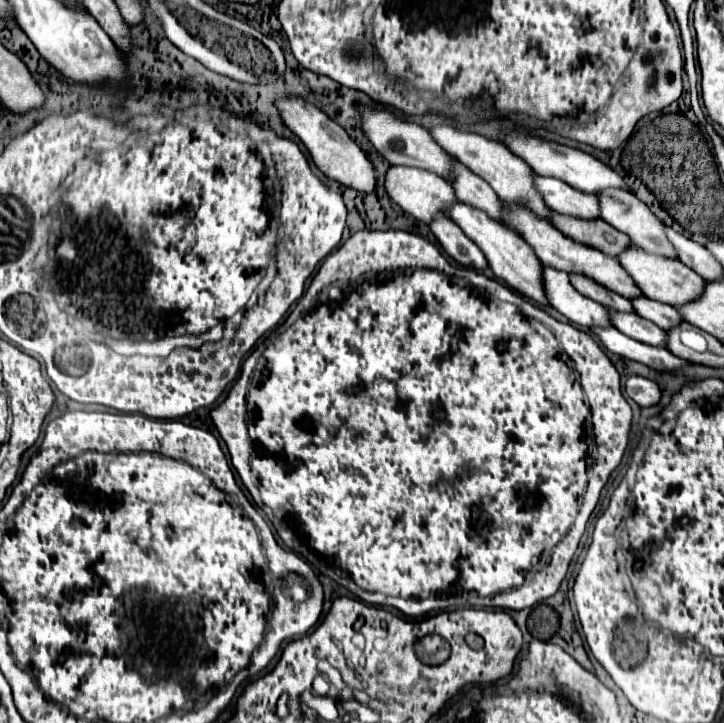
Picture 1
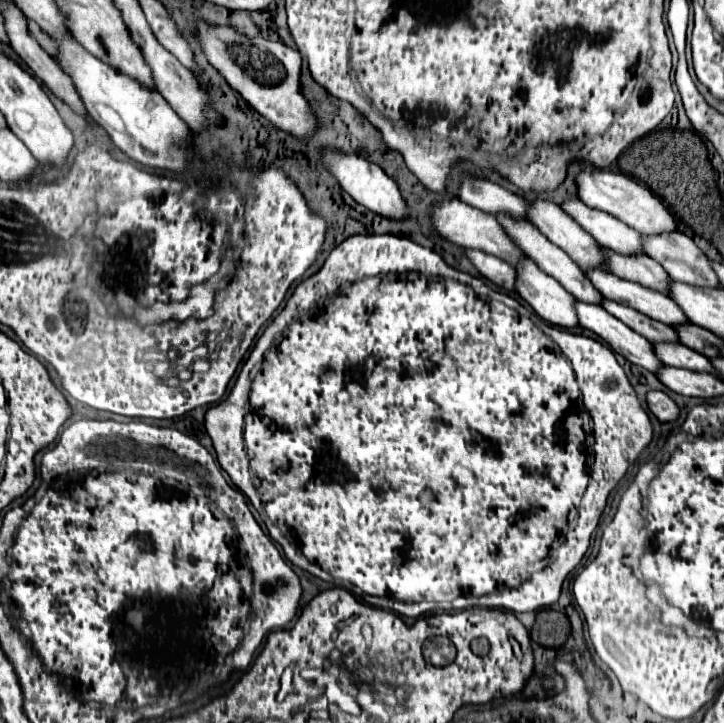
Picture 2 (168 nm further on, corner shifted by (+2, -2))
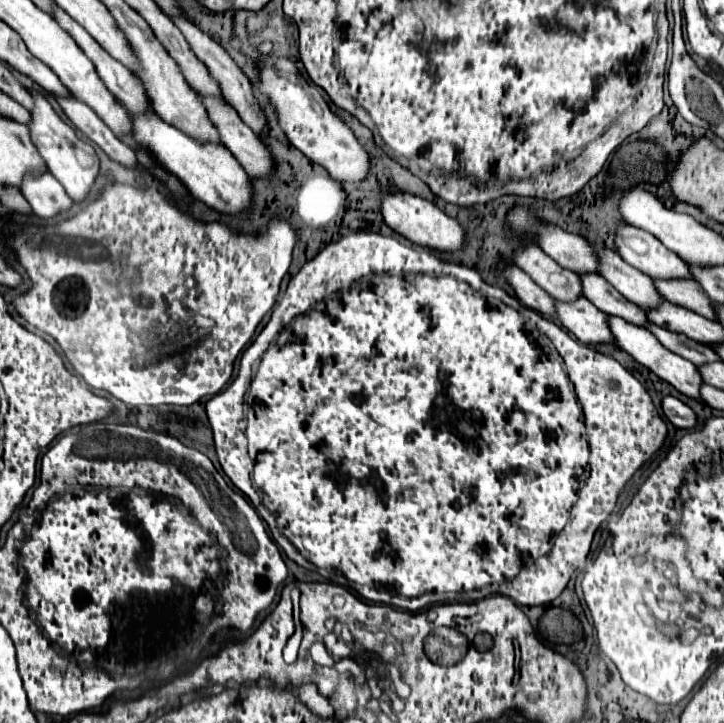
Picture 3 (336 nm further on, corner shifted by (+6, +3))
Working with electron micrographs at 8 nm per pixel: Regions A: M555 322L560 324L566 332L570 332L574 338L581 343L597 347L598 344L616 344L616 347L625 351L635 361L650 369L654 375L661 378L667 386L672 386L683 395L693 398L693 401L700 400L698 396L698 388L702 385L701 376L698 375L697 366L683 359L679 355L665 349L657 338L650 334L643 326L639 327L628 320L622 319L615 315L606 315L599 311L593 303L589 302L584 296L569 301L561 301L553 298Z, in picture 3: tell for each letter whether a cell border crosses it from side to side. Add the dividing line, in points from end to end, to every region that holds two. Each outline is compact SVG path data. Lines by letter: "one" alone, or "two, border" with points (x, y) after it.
A: two, border (607, 315), (605, 317), (605, 324), (614, 343)

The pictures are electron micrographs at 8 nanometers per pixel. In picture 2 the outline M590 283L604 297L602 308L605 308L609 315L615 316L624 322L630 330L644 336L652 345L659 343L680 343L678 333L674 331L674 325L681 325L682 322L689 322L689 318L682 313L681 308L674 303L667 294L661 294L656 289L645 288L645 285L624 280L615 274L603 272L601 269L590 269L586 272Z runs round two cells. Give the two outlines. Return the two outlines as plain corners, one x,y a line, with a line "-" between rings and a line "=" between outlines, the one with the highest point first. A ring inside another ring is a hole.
590,269
586,276
604,299
624,304
667,326
674,327
682,322
689,322
687,315
682,313
674,300
667,294
657,292
656,289
645,288
645,285
624,280
601,269
=
607,299
602,300
602,308
605,308
609,315
624,322
630,330
644,336
646,340
652,342
652,345
667,342
680,343
678,333
674,331
674,327
652,320
652,318
648,318
641,312
633,310
633,308

